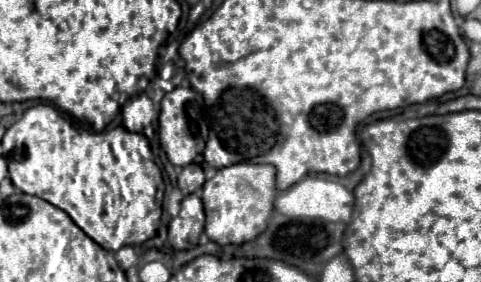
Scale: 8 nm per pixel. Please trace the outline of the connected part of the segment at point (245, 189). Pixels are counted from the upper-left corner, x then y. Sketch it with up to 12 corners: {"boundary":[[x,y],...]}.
{"boundary":[[236,163],[204,183],[206,235],[256,239],[274,211],[276,169]]}

